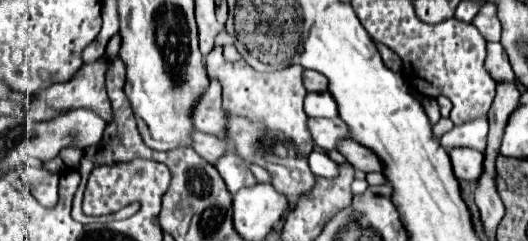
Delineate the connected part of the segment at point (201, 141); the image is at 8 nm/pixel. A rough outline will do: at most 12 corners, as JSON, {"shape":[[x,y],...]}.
{"shape":[[194,132],[194,150],[216,164],[228,142],[204,132]]}

